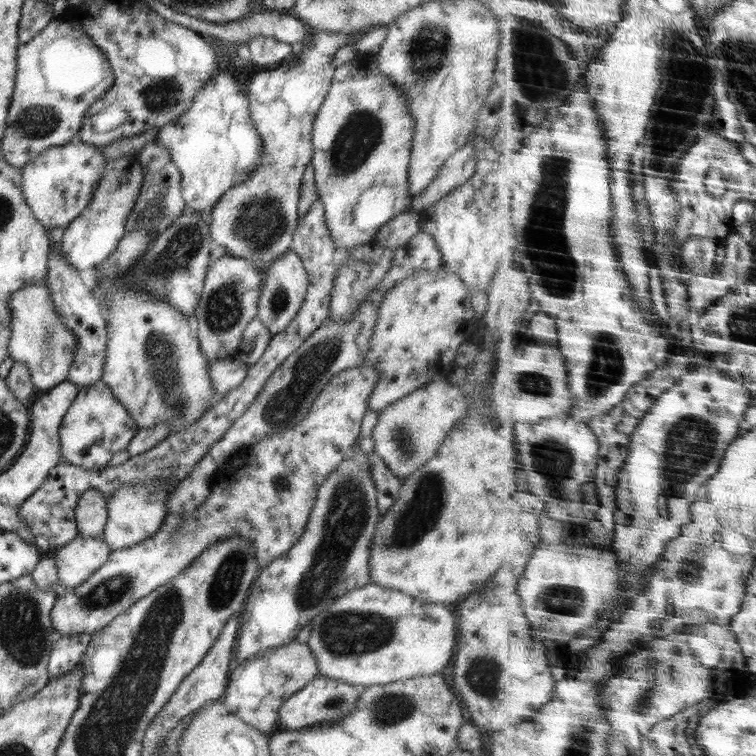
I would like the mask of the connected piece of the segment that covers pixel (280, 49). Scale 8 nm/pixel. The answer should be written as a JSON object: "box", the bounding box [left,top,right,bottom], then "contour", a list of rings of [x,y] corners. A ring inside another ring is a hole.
{"box":[248,34,292,69],"contour":[[[262,34],[252,37],[248,46],[253,67],[256,69],[283,62],[292,54],[291,46],[288,43],[269,36],[262,36]]]}

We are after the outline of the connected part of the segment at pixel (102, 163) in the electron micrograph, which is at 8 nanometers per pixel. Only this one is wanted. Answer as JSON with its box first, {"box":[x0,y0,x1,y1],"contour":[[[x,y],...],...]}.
{"box":[21,141,108,229],"contour":[[[79,141],[51,146],[35,157],[21,168],[24,200],[45,229],[65,229],[88,206],[108,160],[99,147]]]}

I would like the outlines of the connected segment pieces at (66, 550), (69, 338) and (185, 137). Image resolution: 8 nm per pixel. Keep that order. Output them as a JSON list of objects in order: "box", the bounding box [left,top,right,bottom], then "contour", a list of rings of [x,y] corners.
[{"box":[53,532,111,588],"contour":[[[76,532],[74,542],[59,548],[53,558],[62,588],[79,587],[108,560],[111,552],[102,535],[82,536]]]},{"box":[9,282,77,391],"contour":[[[44,282],[23,286],[12,295],[9,305],[11,306],[9,356],[14,361],[20,361],[23,368],[29,372],[31,388],[48,391],[60,382],[67,381],[77,340],[54,310],[49,288]]]},{"box":[157,65,263,222],"contour":[[[226,65],[193,96],[192,104],[183,115],[160,127],[157,140],[168,149],[170,160],[180,171],[185,206],[200,213],[208,222],[211,220],[211,212],[217,200],[232,185],[240,184],[248,173],[256,169],[258,160],[262,158],[263,142],[250,118],[248,97],[242,93],[241,83]]]}]

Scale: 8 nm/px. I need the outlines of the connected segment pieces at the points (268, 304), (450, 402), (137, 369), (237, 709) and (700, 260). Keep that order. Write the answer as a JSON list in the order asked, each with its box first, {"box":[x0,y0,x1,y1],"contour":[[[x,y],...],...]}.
[{"box":[259,250,308,332],"contour":[[[292,250],[278,257],[266,270],[259,298],[259,321],[271,332],[282,332],[302,306],[307,293],[308,271],[305,269],[300,256]]]},{"box":[372,379,467,478],"contour":[[[447,379],[432,380],[402,400],[396,400],[378,415],[378,424],[372,432],[373,451],[386,463],[390,472],[400,478],[407,477],[436,454],[444,438],[457,429],[457,422],[466,412],[467,398],[460,387]]]},{"box":[92,221,217,434],"contour":[[[136,221],[129,222],[116,250],[96,267],[96,287],[92,291],[101,298],[102,306],[107,310],[107,323],[109,324],[105,352],[106,364],[104,364],[101,382],[110,388],[114,398],[125,407],[139,429],[154,429],[159,422],[167,422],[172,431],[171,434],[174,434],[200,420],[201,416],[214,407],[217,398],[212,392],[212,384],[208,378],[208,358],[199,347],[195,330],[190,328],[187,318],[177,311],[168,299],[157,299],[142,289],[137,291],[127,287],[119,279],[131,271],[160,233],[147,231],[134,223]]]},{"box":[221,641,318,735],"contour":[[[292,641],[290,644],[271,648],[248,662],[235,661],[221,700],[228,705],[230,713],[256,730],[271,735],[278,729],[280,705],[318,674],[316,659],[308,644]]]},{"box":[683,236,718,277],"contour":[[[691,236],[690,240],[683,244],[683,262],[686,266],[685,272],[690,277],[702,276],[702,274],[716,274],[716,258],[718,258],[718,244],[714,238],[700,238]]]}]

